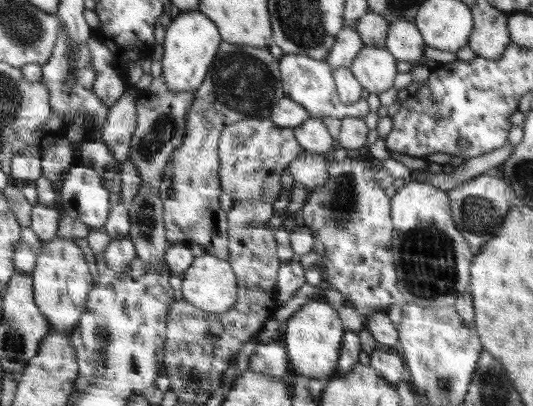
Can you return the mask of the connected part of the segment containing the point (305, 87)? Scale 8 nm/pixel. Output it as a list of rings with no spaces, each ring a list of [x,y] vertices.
[[[295,53],[283,54],[280,59],[281,77],[284,78],[285,97],[292,98],[309,111],[312,118],[323,120],[325,117],[333,117],[343,120],[345,117],[363,118],[369,113],[369,105],[365,98],[345,105],[340,101],[336,89],[335,71],[326,60],[307,57],[307,55],[295,55]]]

